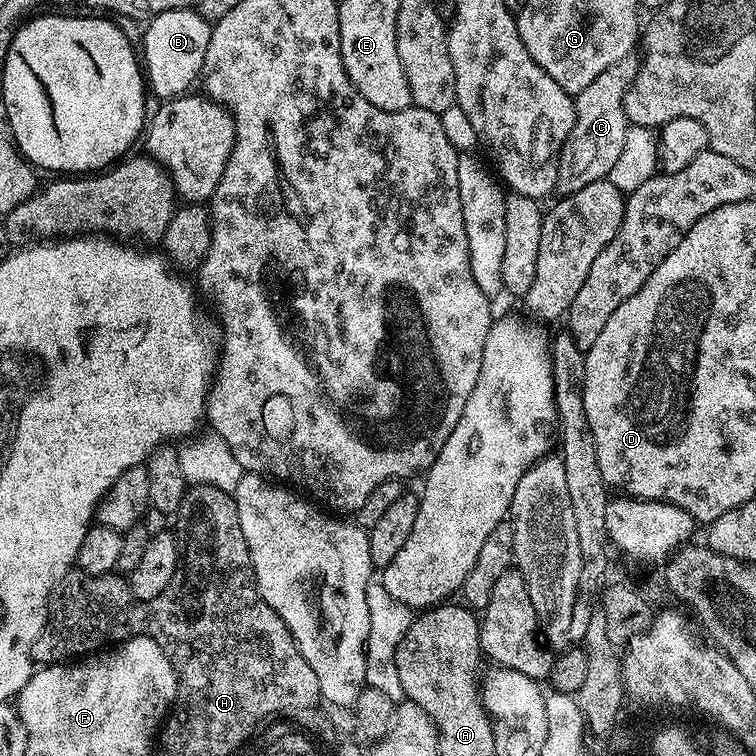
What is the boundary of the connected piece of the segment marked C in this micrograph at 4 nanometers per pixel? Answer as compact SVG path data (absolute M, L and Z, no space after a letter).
M635 51L626 54L626 58L618 58L614 66L606 66L586 90L575 93L576 124L566 138L564 148L560 151L557 189L567 194L582 190L582 186L590 186L590 182L605 179L610 170L614 170L614 162L618 162L618 154L622 154L626 142L626 130L630 127L624 113L624 95L632 79L640 69L640 56Z

